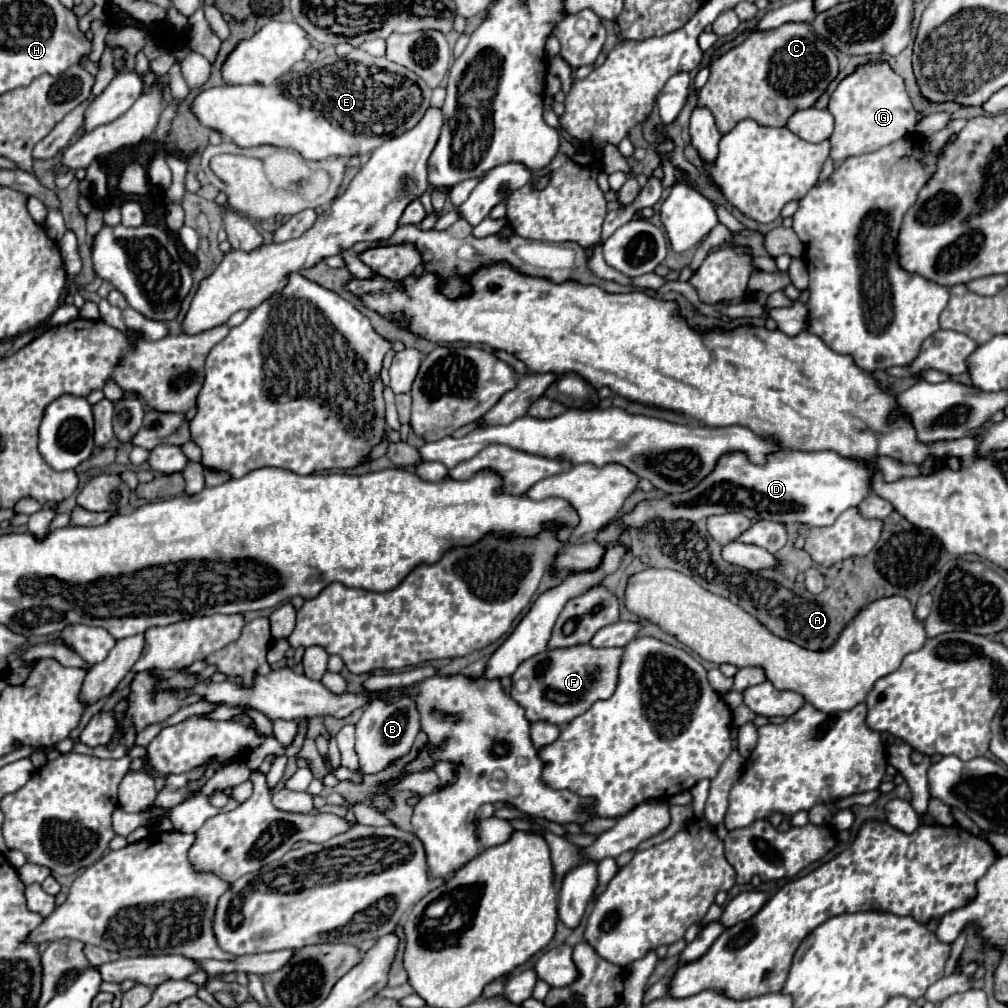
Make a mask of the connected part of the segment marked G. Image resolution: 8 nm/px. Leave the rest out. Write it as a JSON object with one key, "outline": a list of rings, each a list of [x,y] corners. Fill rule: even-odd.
{"outline":[[[887,63],[865,65],[845,77],[829,99],[829,113],[835,117],[835,131],[829,139],[833,161],[873,153],[905,137],[907,133],[913,133],[917,123],[917,111],[913,109],[903,77],[897,75]]]}

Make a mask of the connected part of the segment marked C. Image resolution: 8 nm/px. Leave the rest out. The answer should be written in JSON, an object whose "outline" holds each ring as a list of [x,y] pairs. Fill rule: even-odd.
{"outline":[[[783,23],[777,29],[755,31],[739,45],[725,51],[709,65],[709,79],[699,91],[699,107],[707,107],[715,117],[721,135],[729,133],[739,121],[753,119],[765,127],[787,127],[789,117],[799,109],[809,109],[825,93],[829,83],[839,75],[837,57],[833,49],[815,35],[809,23]]]}

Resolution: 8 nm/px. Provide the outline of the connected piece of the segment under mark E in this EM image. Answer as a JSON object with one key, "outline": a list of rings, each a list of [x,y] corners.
{"outline":[[[331,55],[331,57],[325,57],[325,59],[319,59],[317,63],[313,63],[307,71],[303,73],[287,73],[285,77],[279,77],[273,85],[227,85],[227,87],[213,87],[213,89],[207,89],[207,91],[201,91],[193,103],[193,113],[195,117],[205,125],[205,127],[211,127],[211,129],[217,129],[219,133],[223,133],[225,137],[229,137],[233,143],[237,143],[239,147],[257,147],[257,145],[277,145],[277,147],[285,147],[285,149],[295,149],[299,151],[305,159],[309,161],[321,161],[321,159],[329,159],[329,157],[353,157],[353,155],[365,155],[373,149],[377,149],[385,139],[393,139],[393,137],[399,137],[403,135],[405,131],[413,129],[421,117],[425,115],[425,111],[429,109],[429,99],[431,99],[431,89],[425,85],[425,81],[421,77],[417,77],[415,73],[411,73],[409,69],[401,67],[401,65],[395,65],[395,63],[389,63],[385,57],[361,57],[359,61],[349,61],[345,57],[337,57],[337,55]]]}

